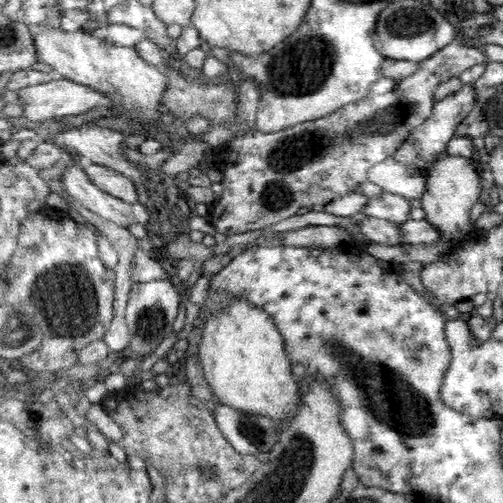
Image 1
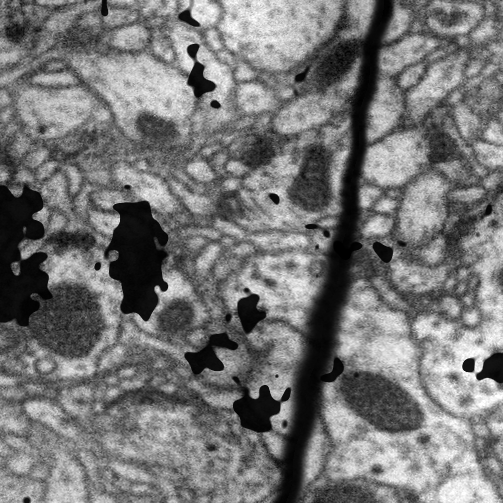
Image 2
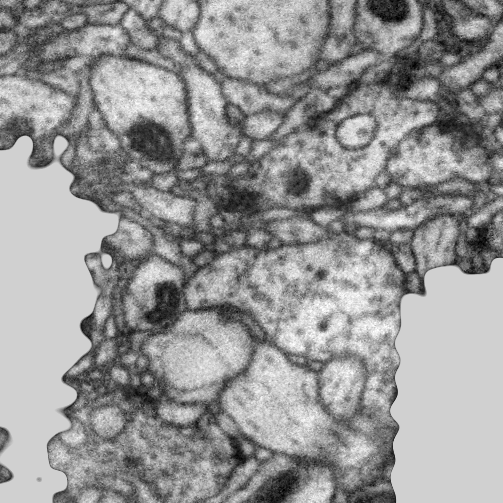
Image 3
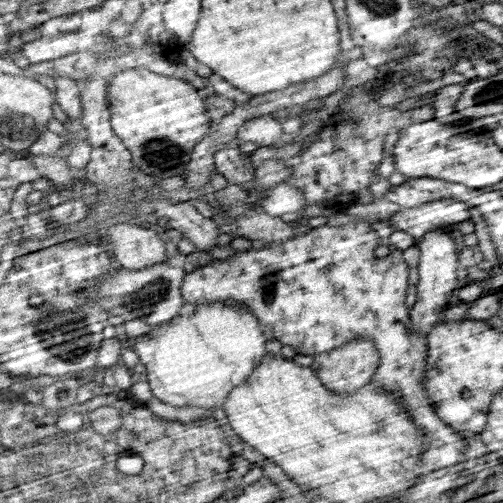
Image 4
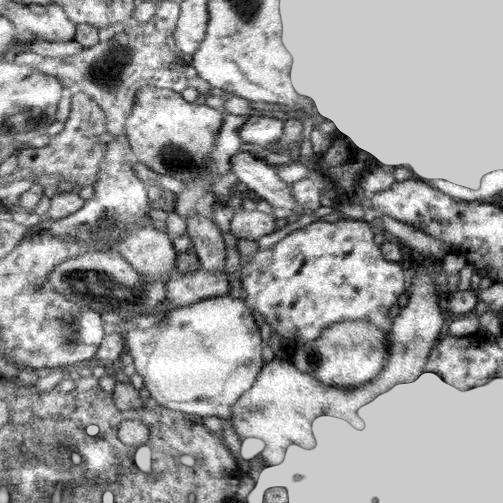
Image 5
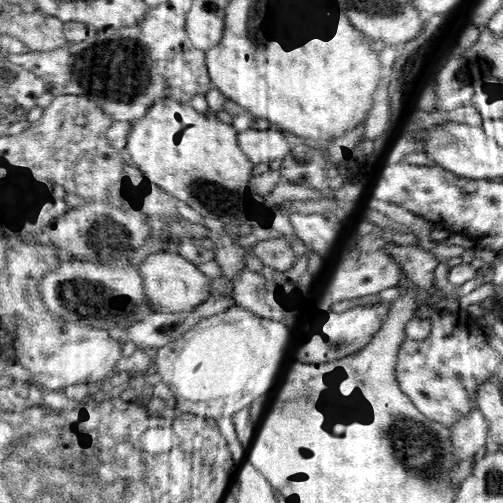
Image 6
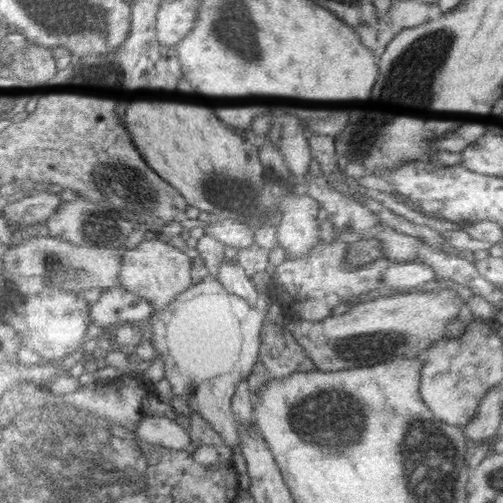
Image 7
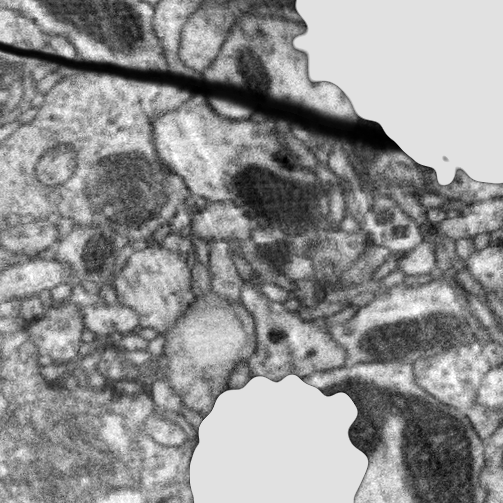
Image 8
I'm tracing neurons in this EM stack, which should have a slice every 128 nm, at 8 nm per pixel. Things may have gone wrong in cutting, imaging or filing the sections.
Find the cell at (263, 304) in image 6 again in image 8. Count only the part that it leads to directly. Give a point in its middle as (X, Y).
(290, 349)

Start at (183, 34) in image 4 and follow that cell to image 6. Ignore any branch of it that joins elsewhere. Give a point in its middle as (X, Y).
(208, 21)

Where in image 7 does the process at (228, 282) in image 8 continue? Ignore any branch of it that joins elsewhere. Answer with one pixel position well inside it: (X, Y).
(212, 250)

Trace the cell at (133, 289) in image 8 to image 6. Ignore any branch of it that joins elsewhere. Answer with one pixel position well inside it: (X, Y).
(177, 284)

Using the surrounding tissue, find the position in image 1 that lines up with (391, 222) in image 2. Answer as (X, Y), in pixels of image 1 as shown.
(420, 231)

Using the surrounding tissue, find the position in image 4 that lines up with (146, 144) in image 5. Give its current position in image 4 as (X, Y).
(141, 150)

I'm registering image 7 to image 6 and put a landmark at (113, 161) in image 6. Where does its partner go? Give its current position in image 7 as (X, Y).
(108, 148)

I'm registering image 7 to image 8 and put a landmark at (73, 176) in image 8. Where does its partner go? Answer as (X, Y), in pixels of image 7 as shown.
(66, 162)

